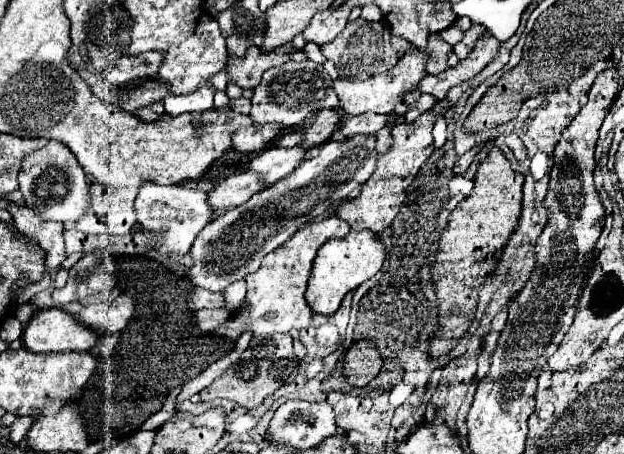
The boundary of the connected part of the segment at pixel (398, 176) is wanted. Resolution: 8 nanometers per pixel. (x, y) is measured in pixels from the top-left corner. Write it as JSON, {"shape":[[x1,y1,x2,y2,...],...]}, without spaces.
{"shape":[[440,100,436,102,436,106,422,114,420,118,416,118,414,122,402,122,396,124,392,128,392,138,394,138,394,146,392,150,388,150,386,154,380,154,378,158,378,166,376,172,372,174,372,178,364,184,362,194,350,202,344,202,342,206,336,208,336,216,340,216,342,220,346,220,352,230,372,230,372,232,380,232,386,230,392,220,396,218,396,214,400,212,400,206,406,198,406,188,412,184,412,180,416,178,420,166,426,162,426,158,434,152,432,146,432,126,438,120,438,116,444,116,444,112,450,108,448,100]]}

